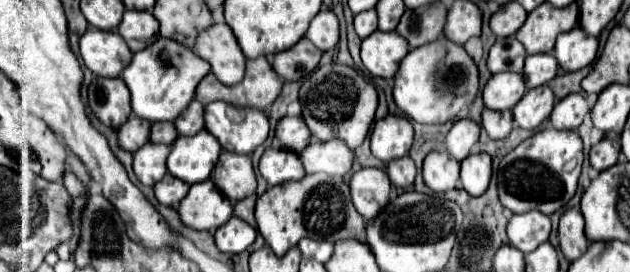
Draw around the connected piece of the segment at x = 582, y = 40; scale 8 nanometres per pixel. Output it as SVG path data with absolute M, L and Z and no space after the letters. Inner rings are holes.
M575 27L573 31L561 33L557 37L553 55L563 71L579 71L595 61L597 47L599 45L595 37L585 35L581 27Z

